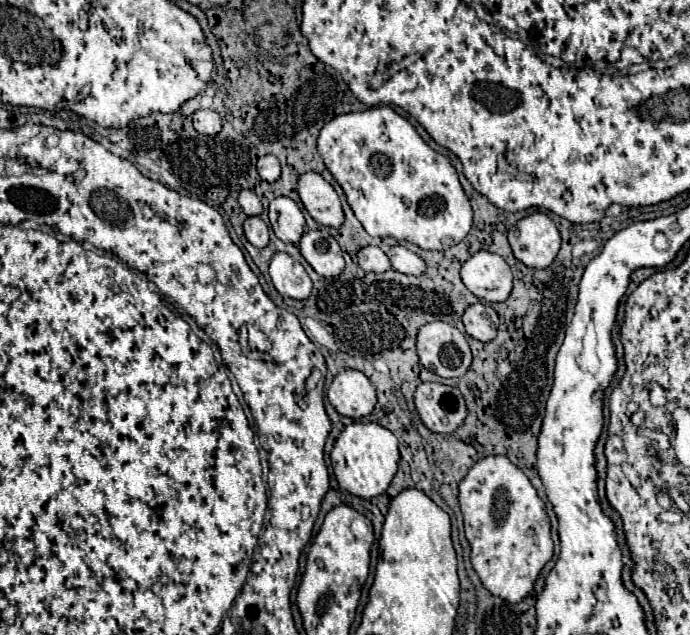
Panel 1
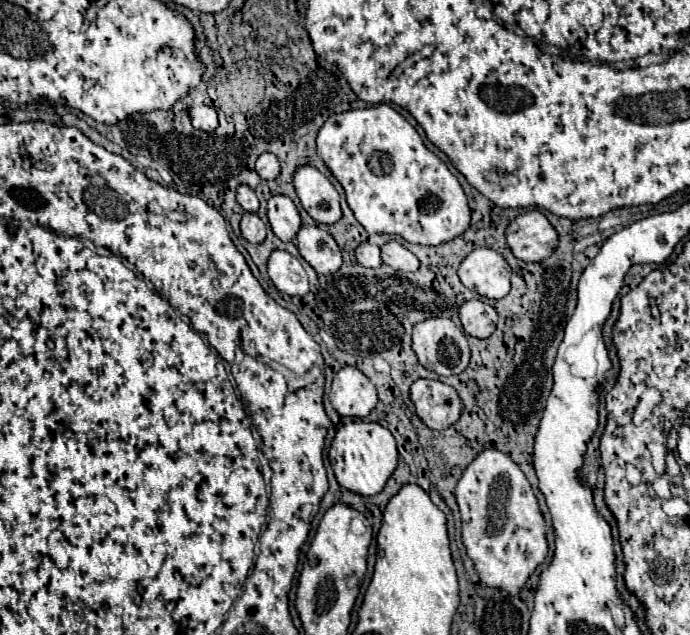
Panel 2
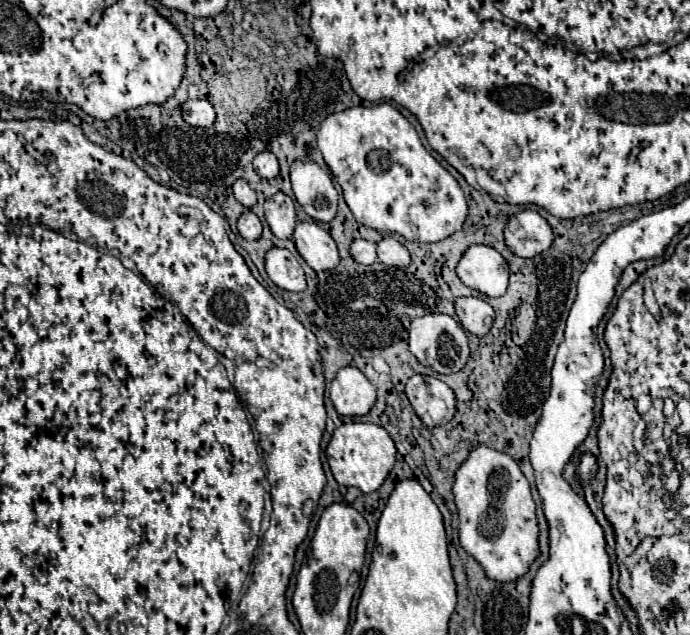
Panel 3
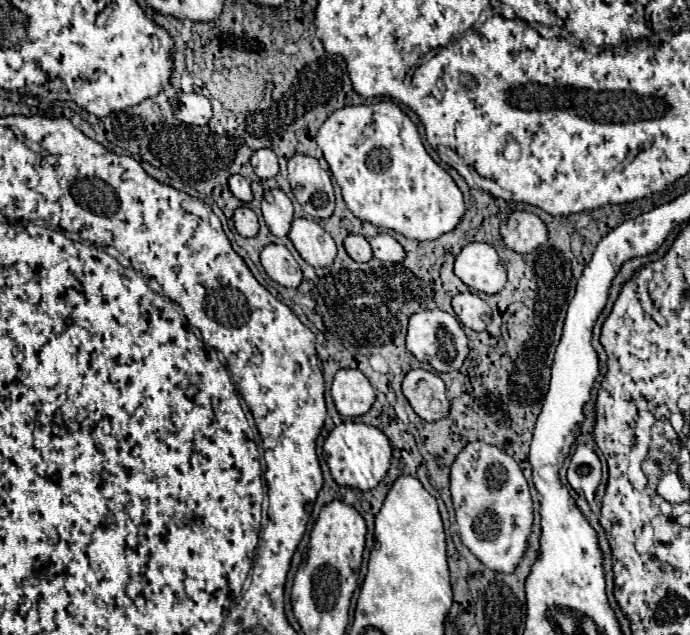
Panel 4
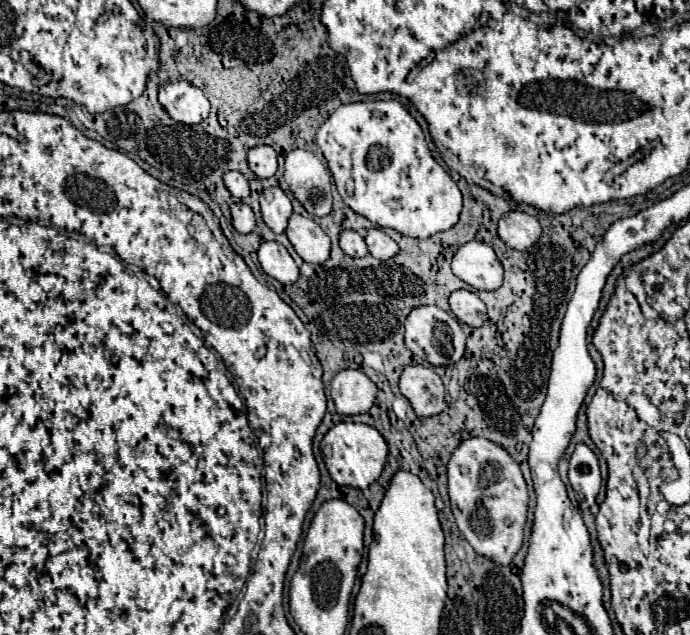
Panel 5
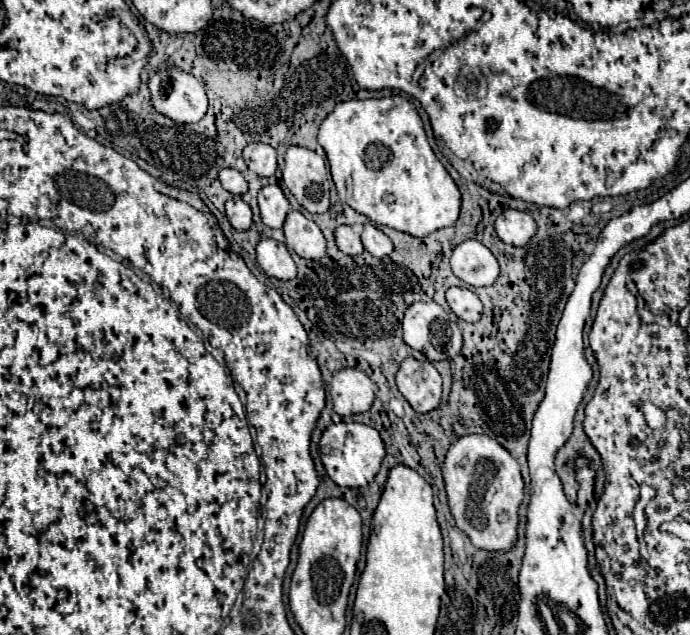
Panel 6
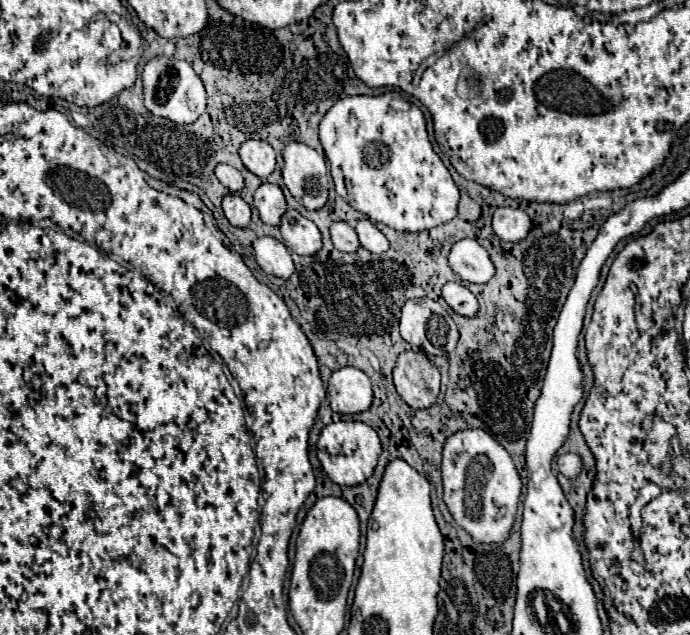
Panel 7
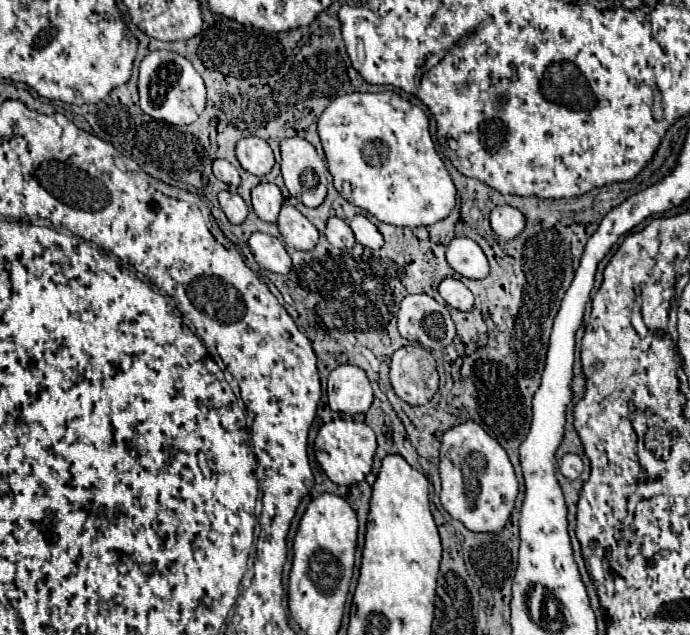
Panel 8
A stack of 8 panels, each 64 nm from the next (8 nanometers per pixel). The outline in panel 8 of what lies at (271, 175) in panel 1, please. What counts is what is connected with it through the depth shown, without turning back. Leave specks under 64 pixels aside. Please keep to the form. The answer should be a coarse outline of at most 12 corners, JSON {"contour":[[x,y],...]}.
{"contour":[[256,136],[236,146],[240,166],[260,178],[274,166],[270,144]]}

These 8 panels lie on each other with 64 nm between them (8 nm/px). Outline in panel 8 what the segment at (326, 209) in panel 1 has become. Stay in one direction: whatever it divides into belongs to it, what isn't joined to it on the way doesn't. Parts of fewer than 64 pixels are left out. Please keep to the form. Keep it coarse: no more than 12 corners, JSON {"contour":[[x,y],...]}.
{"contour":[[304,138],[280,144],[284,184],[298,202],[326,198],[326,162]]}

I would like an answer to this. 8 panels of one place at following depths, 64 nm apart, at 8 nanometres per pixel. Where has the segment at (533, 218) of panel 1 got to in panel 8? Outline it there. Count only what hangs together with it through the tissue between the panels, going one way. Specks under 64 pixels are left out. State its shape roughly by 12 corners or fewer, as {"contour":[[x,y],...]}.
{"contour":[[496,206],[490,214],[492,230],[516,238],[526,218],[518,208]]}

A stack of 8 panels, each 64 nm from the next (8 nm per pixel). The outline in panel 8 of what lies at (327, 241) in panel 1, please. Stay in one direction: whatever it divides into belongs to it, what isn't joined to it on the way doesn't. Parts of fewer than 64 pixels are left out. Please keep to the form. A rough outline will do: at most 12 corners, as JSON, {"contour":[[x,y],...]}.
{"contour":[[282,206],[278,228],[286,246],[312,250],[316,226],[294,206]]}

